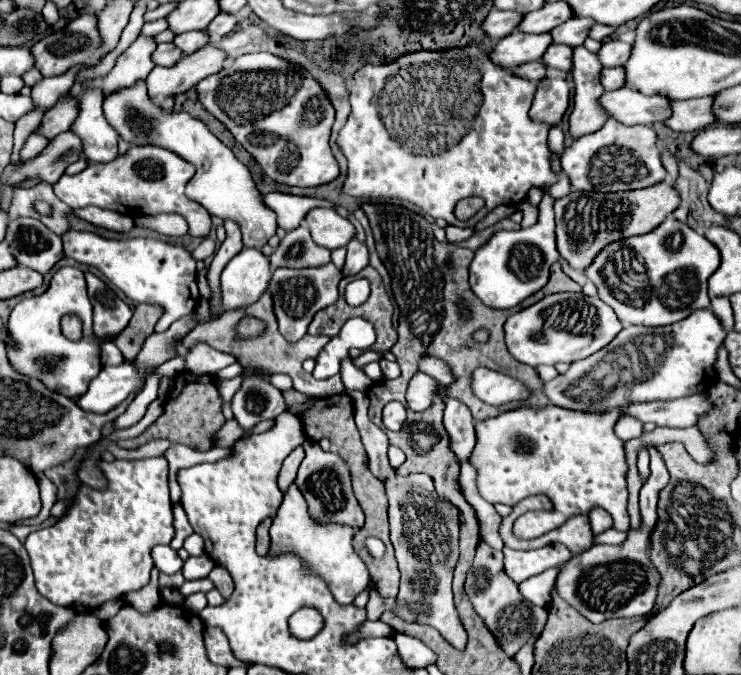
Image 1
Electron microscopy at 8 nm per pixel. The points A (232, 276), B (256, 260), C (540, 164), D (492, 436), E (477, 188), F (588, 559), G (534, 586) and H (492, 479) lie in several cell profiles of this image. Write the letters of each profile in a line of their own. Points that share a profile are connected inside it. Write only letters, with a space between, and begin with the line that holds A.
A B
C E
D H
F
G

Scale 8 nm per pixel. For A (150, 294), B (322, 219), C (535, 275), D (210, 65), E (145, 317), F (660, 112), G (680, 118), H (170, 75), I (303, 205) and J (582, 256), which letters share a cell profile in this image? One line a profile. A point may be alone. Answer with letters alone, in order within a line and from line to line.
A
B
C
D H
E
F
G
I
J

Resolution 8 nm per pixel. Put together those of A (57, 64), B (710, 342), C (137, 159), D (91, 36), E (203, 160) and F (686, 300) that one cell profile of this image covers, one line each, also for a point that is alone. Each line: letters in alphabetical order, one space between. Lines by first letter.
A D
B
C
E
F

